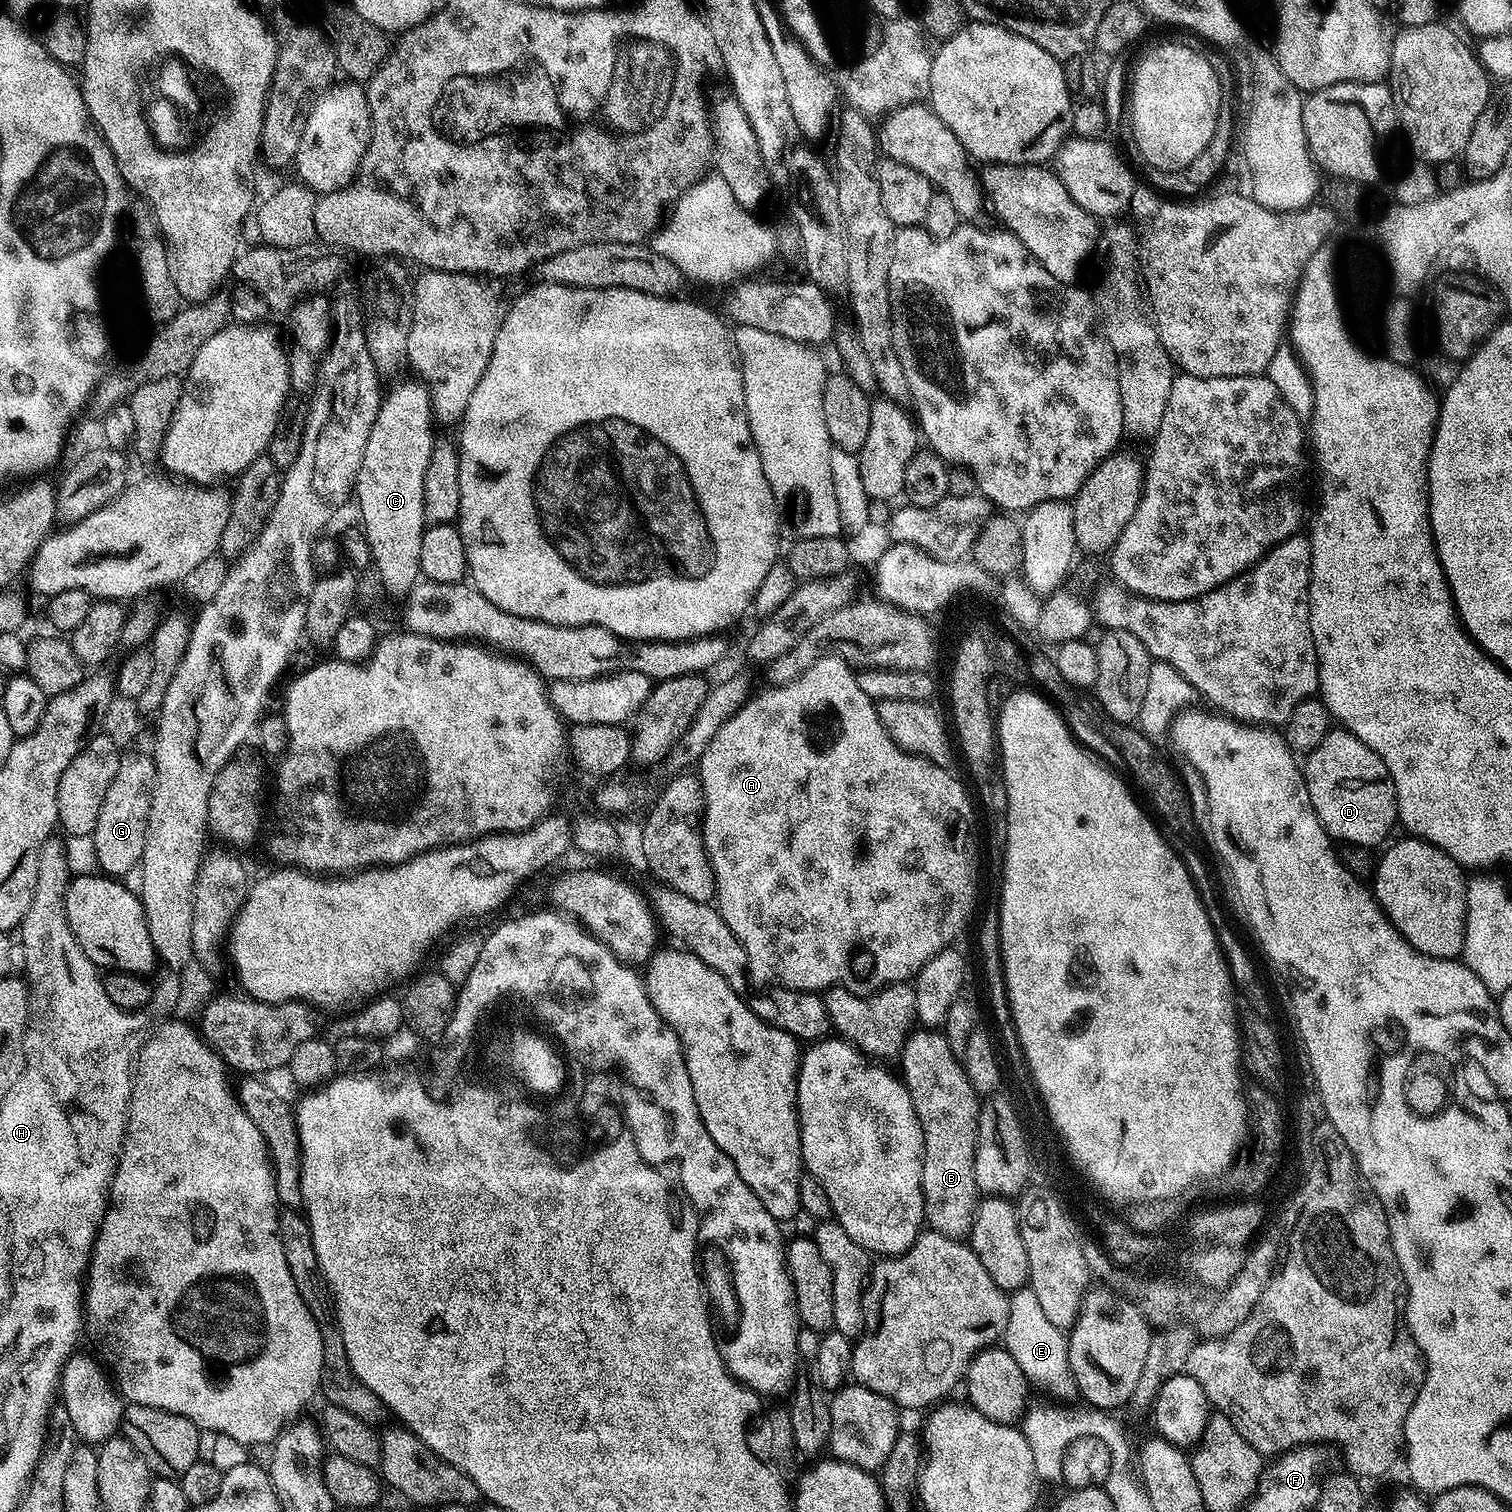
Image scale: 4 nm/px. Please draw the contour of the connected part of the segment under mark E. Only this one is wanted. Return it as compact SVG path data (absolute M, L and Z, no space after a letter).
M1030 1286L1020 1288L1009 1297L1010 1318L1004 1331L1002 1342L1008 1353L1018 1362L1024 1376L1031 1383L1036 1383L1050 1390L1053 1397L1066 1399L1076 1392L1075 1380L1069 1369L1068 1342L1065 1333L1046 1319L1046 1314L1039 1305L1038 1297Z

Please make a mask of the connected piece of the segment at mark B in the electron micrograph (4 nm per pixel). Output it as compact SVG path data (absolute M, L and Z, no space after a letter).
M928 1026L919 1030L909 1035L898 1063L924 1135L924 1219L931 1231L963 1241L971 1233L978 1203L974 1158L982 1100L968 1081L964 1065L952 1052L943 1031Z

